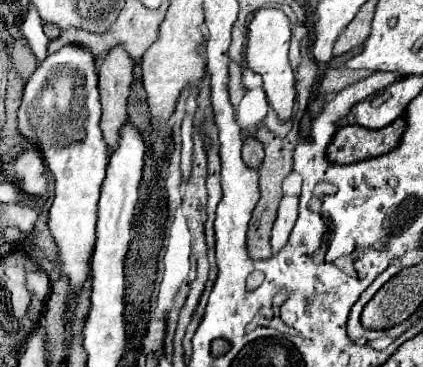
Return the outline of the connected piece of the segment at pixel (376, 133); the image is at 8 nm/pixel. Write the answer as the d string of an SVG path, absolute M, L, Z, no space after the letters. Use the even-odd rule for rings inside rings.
M402 116L380 130L368 130L358 124L342 126L328 146L328 160L336 164L350 164L388 154L400 144L404 130L406 118Z

